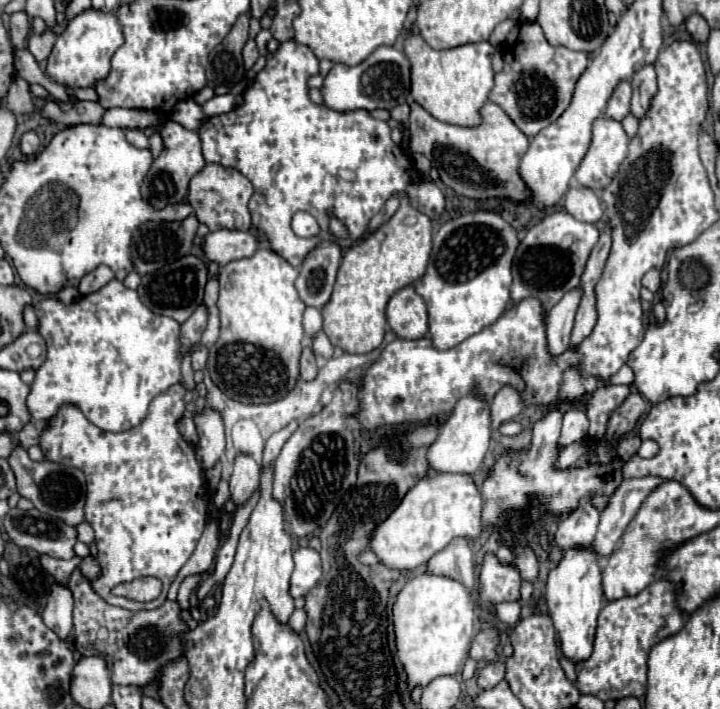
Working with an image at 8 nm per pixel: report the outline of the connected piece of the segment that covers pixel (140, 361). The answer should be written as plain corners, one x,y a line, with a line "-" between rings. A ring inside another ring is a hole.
111,280
97,292
81,296
71,304
45,298
35,304
35,314
39,318
39,334
47,342
47,360
37,370
27,396
27,410
35,422
51,418
63,404
75,404
87,420
101,430
123,432
145,418
147,406
157,394
181,380
179,324
171,318
151,314
151,310
139,302
137,292
119,280

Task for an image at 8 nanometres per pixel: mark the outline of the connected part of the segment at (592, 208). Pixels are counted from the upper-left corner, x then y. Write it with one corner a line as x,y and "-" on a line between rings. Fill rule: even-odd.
573,186
565,196
565,210
581,222
599,222
603,218
601,200
593,188

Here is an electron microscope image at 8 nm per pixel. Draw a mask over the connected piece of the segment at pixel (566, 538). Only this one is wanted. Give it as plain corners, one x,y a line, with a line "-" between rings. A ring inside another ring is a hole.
595,494
581,498
581,504
571,514
563,516
555,532
555,544
561,550
571,546
591,546
597,526
599,526
599,510
593,506

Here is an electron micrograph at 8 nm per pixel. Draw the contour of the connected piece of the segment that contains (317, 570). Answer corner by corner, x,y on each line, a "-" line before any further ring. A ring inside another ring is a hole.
305,546
293,552
293,560
295,570
291,574
291,596
307,596
307,592
313,590
321,578
321,558
315,550

